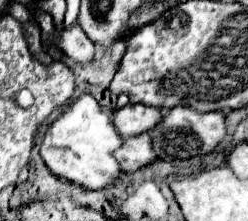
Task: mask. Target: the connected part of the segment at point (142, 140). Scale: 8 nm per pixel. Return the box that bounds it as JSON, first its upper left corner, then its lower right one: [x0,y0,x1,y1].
[115,133,157,173]

